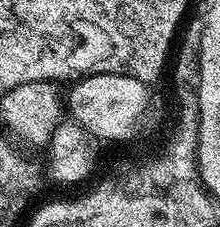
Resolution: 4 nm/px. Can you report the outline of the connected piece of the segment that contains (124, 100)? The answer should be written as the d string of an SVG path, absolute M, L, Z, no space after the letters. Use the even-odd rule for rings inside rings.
M128 72L85 75L79 82L68 92L68 110L75 121L101 141L113 139L120 144L133 141L150 106L147 83Z

